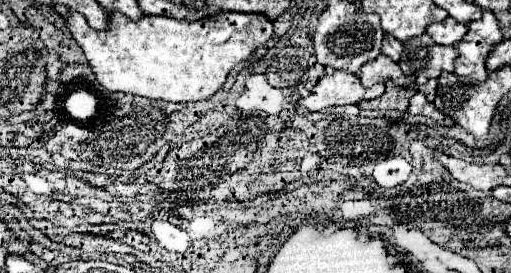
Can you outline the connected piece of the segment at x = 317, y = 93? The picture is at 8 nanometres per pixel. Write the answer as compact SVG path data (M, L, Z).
M335 70L331 74L325 74L311 90L307 98L299 100L299 106L311 112L319 112L329 106L341 106L341 104L357 104L361 100L377 98L385 92L383 84L375 84L371 88L363 88L359 78L345 70Z

